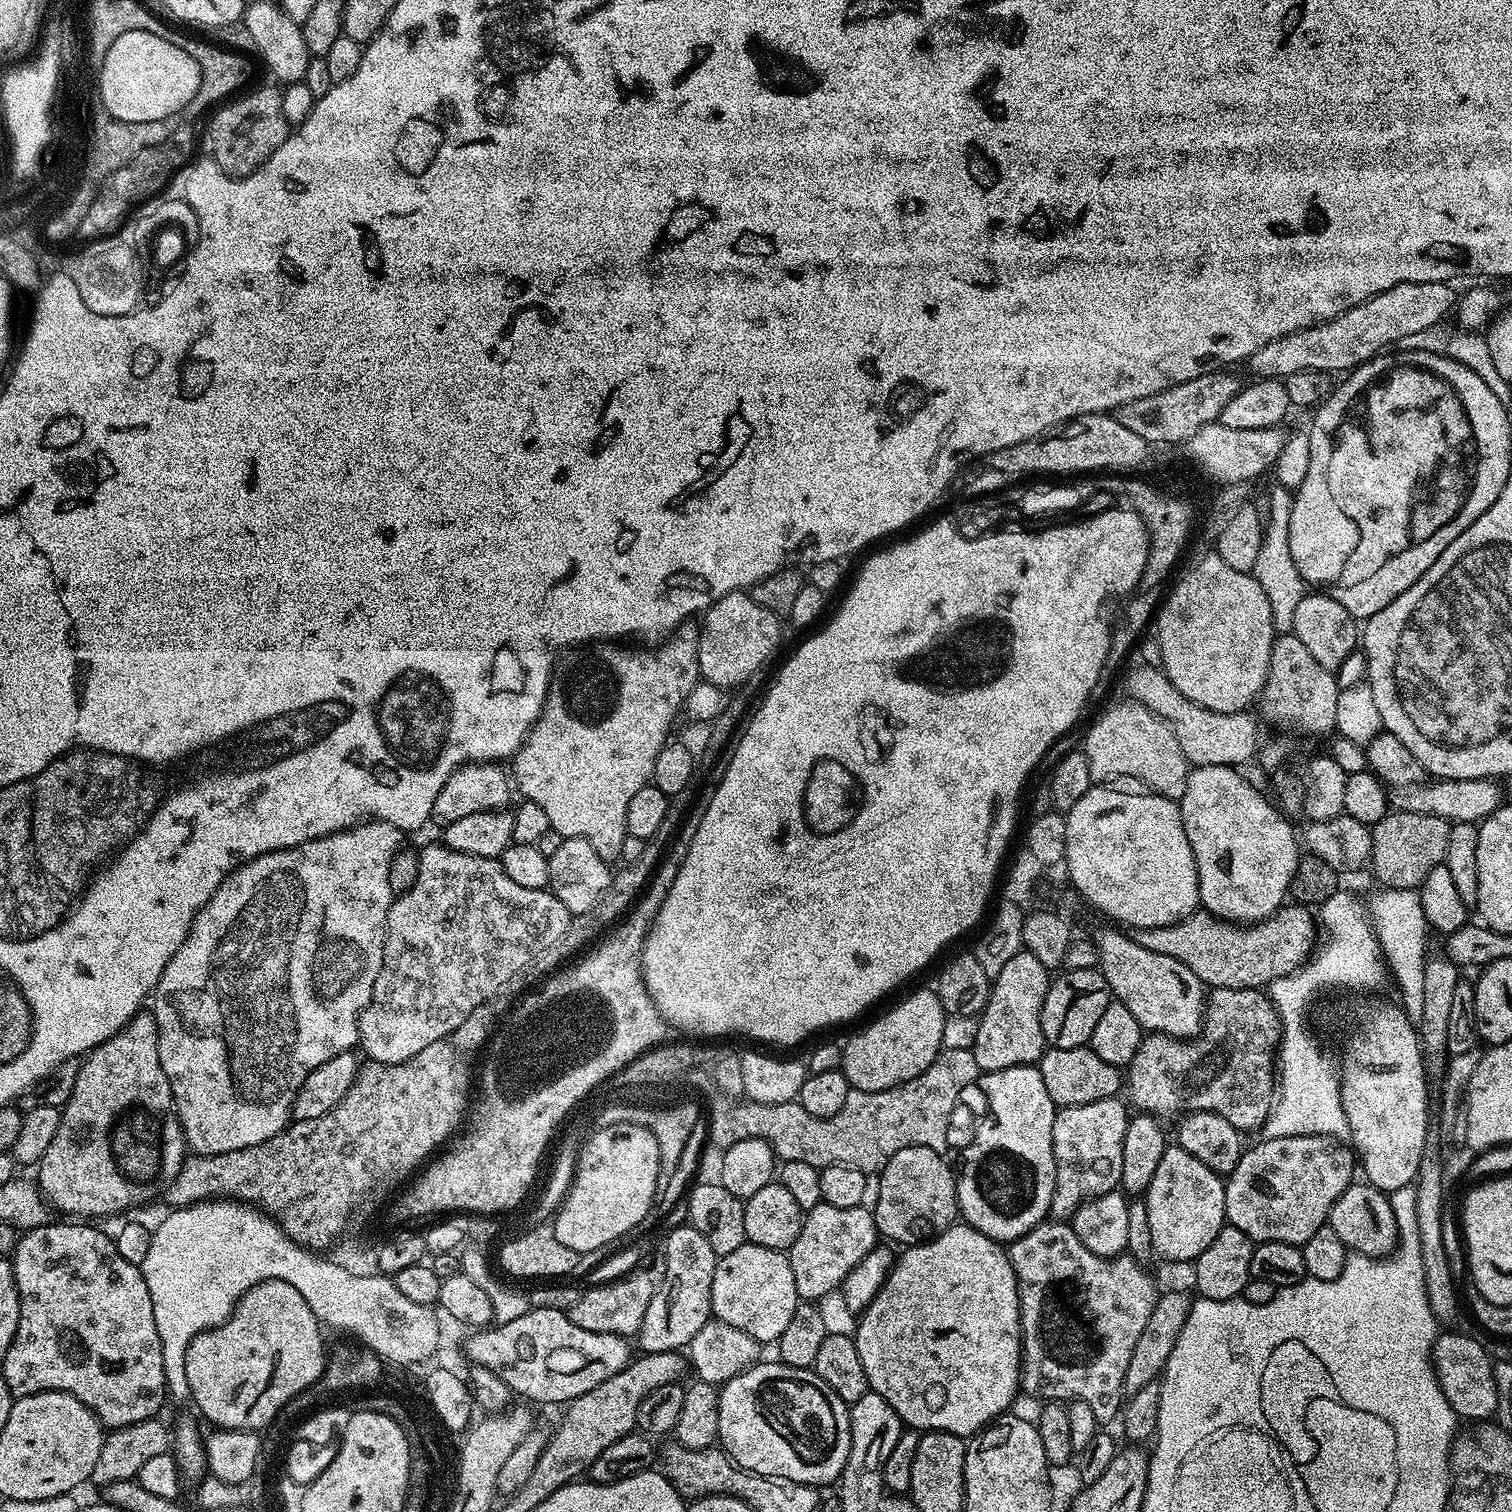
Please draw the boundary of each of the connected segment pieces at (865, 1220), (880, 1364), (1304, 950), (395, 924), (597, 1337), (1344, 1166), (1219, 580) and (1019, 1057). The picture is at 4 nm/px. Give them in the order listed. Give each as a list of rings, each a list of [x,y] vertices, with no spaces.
[[[821,1203],[816,1208],[807,1209],[804,1217],[804,1225],[798,1234],[798,1238],[787,1249],[786,1255],[790,1262],[790,1270],[794,1270],[794,1286],[797,1297],[804,1302],[820,1302],[823,1296],[828,1296],[832,1291],[843,1285],[846,1274],[866,1258],[866,1254],[878,1244],[878,1233],[876,1230],[876,1217],[867,1207],[843,1208],[842,1206],[830,1206]]]
[[[957,1222],[947,1228],[939,1236],[907,1250],[901,1251],[893,1263],[888,1280],[880,1288],[880,1293],[870,1302],[870,1306],[859,1317],[860,1325],[854,1331],[858,1358],[862,1358],[862,1370],[866,1370],[868,1387],[878,1393],[900,1416],[907,1427],[924,1432],[949,1432],[955,1436],[971,1438],[985,1426],[992,1423],[998,1416],[1003,1416],[1015,1398],[1016,1392],[1021,1391],[1020,1374],[1022,1371],[1022,1333],[1020,1331],[1020,1286],[1016,1282],[1016,1272],[1008,1253],[997,1241],[983,1236],[976,1228],[963,1222]]]
[[[1295,902],[1282,906],[1265,920],[1241,926],[1236,922],[1219,919],[1211,912],[1197,910],[1184,920],[1170,926],[1138,928],[1131,933],[1138,946],[1146,946],[1153,954],[1166,954],[1194,970],[1209,989],[1258,988],[1272,984],[1278,978],[1296,972],[1309,963],[1317,947],[1318,924],[1307,907]]]
[[[443,842],[428,844],[424,849],[419,849],[418,878],[414,886],[410,886],[408,892],[399,893],[393,899],[388,911],[388,933],[386,934],[386,946],[384,947],[384,971],[378,974],[378,982],[374,984],[372,1003],[364,1008],[360,1016],[359,1047],[364,1047],[363,1055],[373,1064],[405,1064],[414,1058],[420,1051],[426,1050],[426,1046],[438,1042],[458,1030],[462,1022],[474,1014],[474,1010],[488,999],[494,998],[503,992],[507,982],[515,972],[524,968],[528,960],[537,959],[532,954],[532,888],[530,886],[518,886],[510,874],[506,874],[503,863],[494,856],[475,856],[465,852],[455,852]]]
[[[532,1308],[522,1318],[514,1318],[514,1322],[471,1334],[464,1344],[469,1361],[494,1370],[513,1394],[528,1402],[537,1400],[540,1406],[567,1405],[606,1382],[606,1378],[614,1378],[630,1363],[629,1341],[625,1337],[582,1330],[582,1326],[574,1326],[567,1312],[549,1308]]]
[[[1287,1136],[1286,1138],[1274,1138],[1273,1140],[1261,1139],[1261,1144],[1249,1147],[1240,1155],[1238,1166],[1234,1166],[1234,1170],[1226,1178],[1224,1185],[1224,1214],[1227,1223],[1233,1228],[1242,1230],[1242,1234],[1246,1234],[1254,1242],[1261,1240],[1273,1240],[1274,1242],[1286,1242],[1297,1246],[1304,1245],[1310,1238],[1310,1234],[1314,1234],[1319,1228],[1325,1227],[1328,1222],[1328,1215],[1334,1206],[1334,1202],[1338,1202],[1338,1198],[1347,1190],[1349,1184],[1353,1183],[1352,1164],[1354,1168],[1354,1152],[1351,1147],[1343,1148],[1339,1139],[1331,1136]]]
[[[1215,550],[1186,564],[1179,569],[1176,585],[1165,600],[1163,597],[1154,616],[1154,638],[1162,650],[1162,670],[1180,693],[1206,710],[1230,714],[1251,709],[1268,678],[1272,642],[1278,635],[1266,590],[1258,586],[1251,572],[1234,570]]]
[[[1021,951],[1002,966],[1002,974],[991,981],[988,1004],[978,1019],[978,1038],[971,1050],[981,1073],[997,1072],[1023,1064],[1035,1065],[1046,1051],[1042,1034],[1042,1002],[1048,993],[1050,970],[1034,958],[1034,954]]]

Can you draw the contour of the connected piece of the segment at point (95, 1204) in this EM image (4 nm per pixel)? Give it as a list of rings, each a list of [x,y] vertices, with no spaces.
[[[141,1010],[132,1017],[132,1021],[120,1032],[114,1033],[106,1042],[102,1042],[91,1052],[80,1065],[80,1073],[74,1086],[74,1094],[70,1094],[67,1104],[62,1109],[58,1134],[54,1134],[54,1142],[46,1146],[46,1154],[38,1162],[40,1168],[40,1180],[38,1187],[43,1195],[60,1210],[69,1212],[72,1218],[92,1218],[88,1216],[112,1216],[123,1208],[132,1208],[135,1204],[144,1204],[147,1200],[159,1197],[174,1178],[182,1170],[186,1159],[186,1139],[184,1127],[180,1124],[180,1116],[176,1112],[176,1099],[172,1093],[170,1082],[166,1078],[166,1070],[162,1070],[162,1058],[160,1057],[160,1031],[155,1015],[151,1011]]]

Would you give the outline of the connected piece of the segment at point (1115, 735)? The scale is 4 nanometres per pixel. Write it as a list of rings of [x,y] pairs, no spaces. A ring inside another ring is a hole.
[[[1127,703],[1106,709],[1093,722],[1082,744],[1082,751],[1090,762],[1090,778],[1097,785],[1104,786],[1116,782],[1119,776],[1129,776],[1140,783],[1137,785],[1151,790],[1155,795],[1179,801],[1186,790],[1190,771],[1188,759],[1182,754],[1180,739],[1168,721],[1156,716],[1146,706]]]

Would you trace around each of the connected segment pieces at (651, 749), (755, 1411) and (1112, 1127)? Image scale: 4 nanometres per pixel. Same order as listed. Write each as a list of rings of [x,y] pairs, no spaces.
[[[685,622],[653,652],[592,652],[577,666],[573,676],[565,678],[568,696],[549,695],[540,719],[511,757],[510,772],[519,795],[530,802],[538,802],[550,817],[553,832],[565,838],[577,836],[588,840],[603,860],[621,859],[624,837],[628,835],[626,806],[630,806],[630,798],[634,798],[638,790],[650,783],[654,762],[669,743],[668,731],[701,679],[699,641],[699,627]]]
[[[757,1362],[748,1368],[742,1374],[738,1374],[734,1378],[730,1378],[719,1389],[720,1397],[718,1398],[718,1444],[723,1451],[728,1453],[728,1457],[743,1468],[746,1472],[756,1472],[759,1476],[770,1476],[778,1480],[793,1480],[794,1482],[802,1482],[803,1484],[811,1484],[813,1486],[821,1486],[820,1484],[828,1484],[839,1481],[842,1470],[846,1466],[846,1458],[850,1454],[850,1418],[848,1417],[849,1405],[842,1402],[842,1398],[838,1398],[838,1394],[834,1394],[834,1390],[830,1390],[830,1386],[826,1386],[826,1382],[822,1382],[822,1378],[818,1378],[818,1374],[812,1368],[795,1368],[794,1366],[786,1366],[779,1362],[773,1364],[764,1364],[765,1362]]]
[[[1099,1100],[1057,1111],[1052,1131],[1056,1185],[1050,1209],[1057,1221],[1067,1221],[1084,1201],[1111,1192],[1119,1185],[1122,1178],[1122,1142],[1130,1119],[1129,1109],[1121,1100]]]

